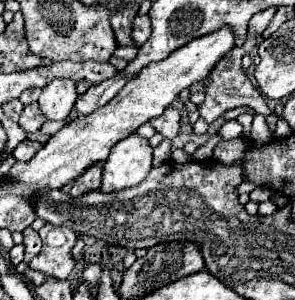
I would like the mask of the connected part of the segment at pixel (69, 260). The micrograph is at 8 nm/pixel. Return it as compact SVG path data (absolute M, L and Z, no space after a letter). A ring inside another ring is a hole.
M51 223L41 227L39 235L43 247L41 253L29 261L29 267L57 279L67 279L75 267L73 247L77 243L77 235L69 227L57 227Z

